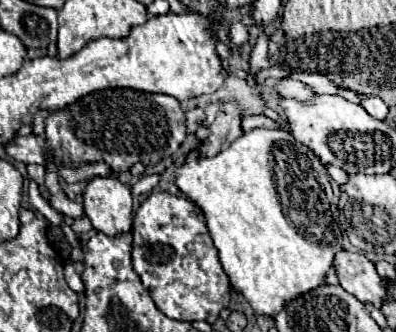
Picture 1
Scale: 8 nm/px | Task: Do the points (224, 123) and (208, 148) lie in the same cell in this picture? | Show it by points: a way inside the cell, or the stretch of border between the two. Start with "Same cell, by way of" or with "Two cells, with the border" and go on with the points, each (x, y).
Same cell, by way of (218, 138)

